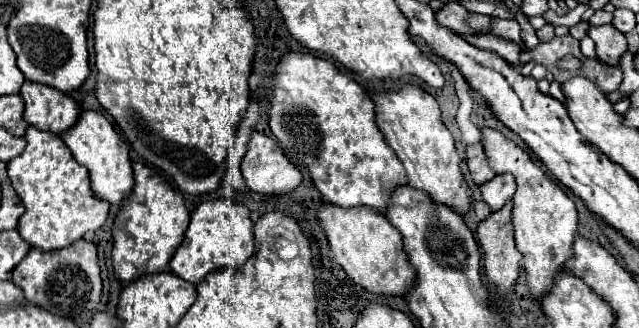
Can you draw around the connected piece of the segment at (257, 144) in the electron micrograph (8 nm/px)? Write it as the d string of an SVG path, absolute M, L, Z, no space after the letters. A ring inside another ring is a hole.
M254 131L252 139L248 143L248 151L242 159L242 175L246 179L246 185L252 193L256 195L280 195L280 193L288 193L294 191L300 183L302 183L302 173L300 169L284 155L284 151L278 147L278 143L264 135Z

